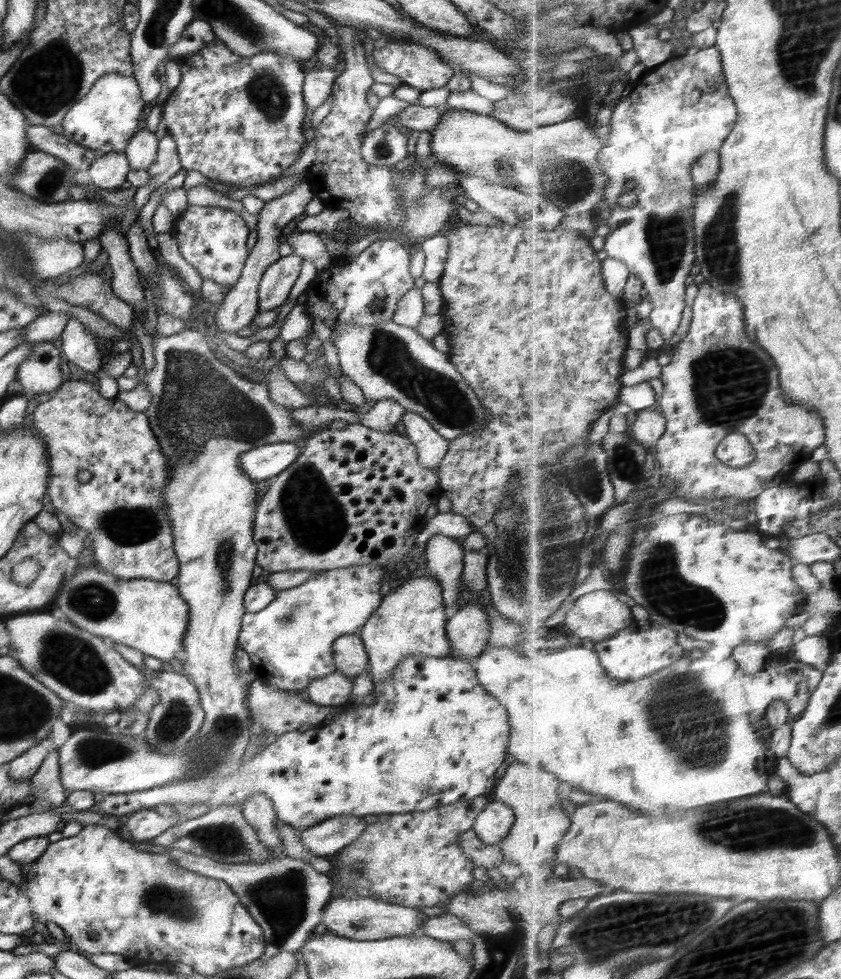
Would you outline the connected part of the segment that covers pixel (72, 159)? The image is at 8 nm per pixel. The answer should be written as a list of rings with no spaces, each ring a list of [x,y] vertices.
[[[28,124],[25,137],[34,150],[56,156],[76,171],[88,170],[99,155],[95,150],[84,148],[64,135],[54,133],[47,126]]]

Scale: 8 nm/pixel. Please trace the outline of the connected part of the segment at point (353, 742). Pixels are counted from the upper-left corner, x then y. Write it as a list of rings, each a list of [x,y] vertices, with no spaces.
[[[406,655],[400,665],[394,667],[392,675],[388,675],[382,683],[373,685],[372,704],[339,705],[340,713],[326,725],[312,727],[307,732],[293,730],[269,739],[266,746],[260,748],[252,759],[240,764],[238,771],[231,776],[182,779],[161,788],[106,795],[89,812],[124,819],[143,809],[154,810],[159,805],[241,808],[250,796],[259,793],[267,797],[277,818],[299,833],[334,815],[364,817],[369,814],[428,811],[483,796],[495,787],[496,774],[509,760],[508,715],[504,705],[480,685],[476,671],[468,660],[452,656]]]

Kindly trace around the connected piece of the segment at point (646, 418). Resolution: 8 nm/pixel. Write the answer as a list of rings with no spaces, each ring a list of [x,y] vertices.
[[[654,406],[640,411],[629,431],[638,443],[652,448],[666,435],[668,427],[669,421],[666,419],[665,413]]]

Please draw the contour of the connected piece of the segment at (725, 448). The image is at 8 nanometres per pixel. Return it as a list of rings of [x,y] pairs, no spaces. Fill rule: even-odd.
[[[740,432],[728,435],[718,447],[717,455],[722,463],[729,464],[734,469],[749,467],[757,460],[757,450],[750,437]]]

